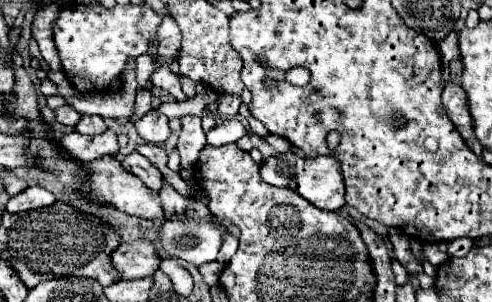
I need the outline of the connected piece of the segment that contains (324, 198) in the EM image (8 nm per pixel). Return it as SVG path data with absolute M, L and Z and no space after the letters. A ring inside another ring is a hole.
M287 151L287 153L277 153L273 157L263 159L259 173L265 183L275 185L275 187L293 189L301 197L305 197L309 203L325 211L337 211L345 205L345 187L341 179L341 169L337 167L335 159L329 159L329 157L313 157L313 159L309 157L307 159L307 157L299 157Z

